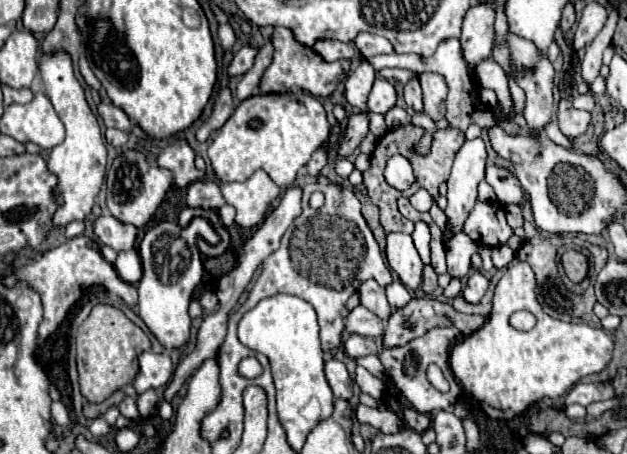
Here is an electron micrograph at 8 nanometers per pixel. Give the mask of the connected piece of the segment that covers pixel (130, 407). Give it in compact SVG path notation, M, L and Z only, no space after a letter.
M126 397L120 403L120 415L128 417L128 419L136 419L138 417L138 409L136 409L136 399L134 397Z

